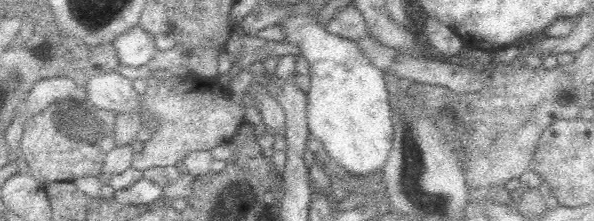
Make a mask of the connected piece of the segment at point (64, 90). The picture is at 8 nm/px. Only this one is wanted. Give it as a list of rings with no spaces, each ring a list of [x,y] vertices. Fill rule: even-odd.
[[[68,77],[42,79],[34,85],[32,91],[28,91],[28,97],[22,101],[16,113],[38,113],[44,111],[44,107],[62,99],[84,99],[85,93],[84,87],[76,85]]]

